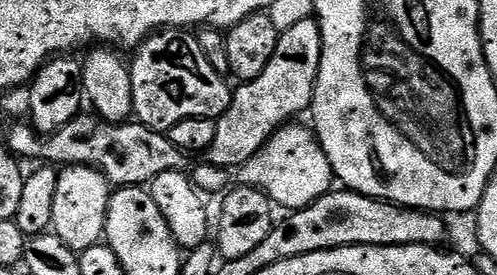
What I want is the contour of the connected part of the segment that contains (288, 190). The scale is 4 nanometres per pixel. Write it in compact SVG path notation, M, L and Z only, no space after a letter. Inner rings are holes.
M287 123L277 129L268 140L266 146L252 159L239 166L237 181L241 186L261 189L275 206L283 205L286 211L303 209L331 192L336 178L328 163L328 155L324 155L322 145L314 135L313 128L306 129L299 123Z

